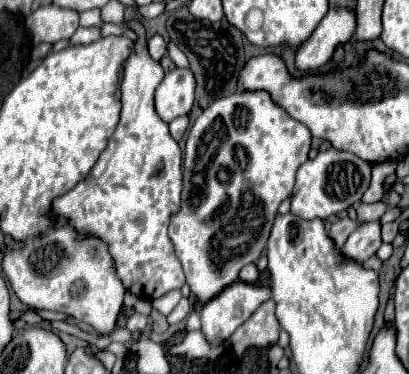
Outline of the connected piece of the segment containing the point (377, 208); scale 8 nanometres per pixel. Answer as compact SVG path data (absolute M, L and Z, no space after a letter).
M382 202L378 204L360 204L356 208L356 214L358 214L358 224L364 224L364 222L374 222L374 220L380 220L380 216L386 212L386 206Z

